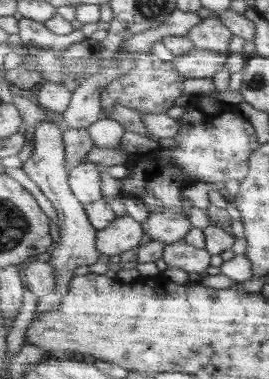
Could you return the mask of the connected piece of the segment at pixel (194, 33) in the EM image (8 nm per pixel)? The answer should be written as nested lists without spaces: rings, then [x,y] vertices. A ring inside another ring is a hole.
[[[210,17],[201,19],[201,22],[186,33],[186,36],[195,49],[226,53],[232,33],[217,17]]]

